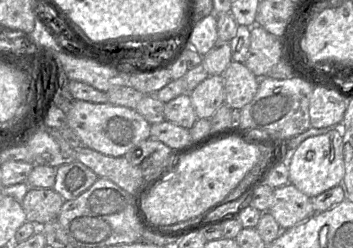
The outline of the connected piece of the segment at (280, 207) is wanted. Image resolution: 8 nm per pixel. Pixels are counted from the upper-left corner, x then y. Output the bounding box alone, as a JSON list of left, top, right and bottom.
[268,184,315,230]

